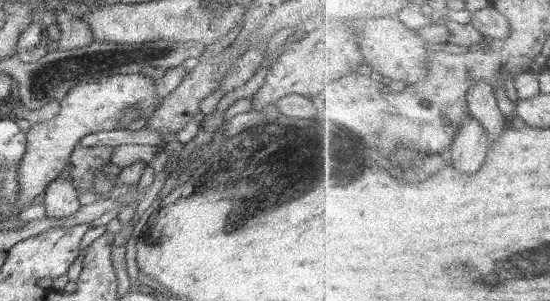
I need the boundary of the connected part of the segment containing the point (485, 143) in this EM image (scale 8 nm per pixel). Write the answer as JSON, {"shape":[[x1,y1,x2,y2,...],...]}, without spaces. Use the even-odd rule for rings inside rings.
{"shape":[[469,116,470,123,454,143,454,165,458,165,458,169,462,169,466,175,476,175,492,151,492,139,481,121]]}

